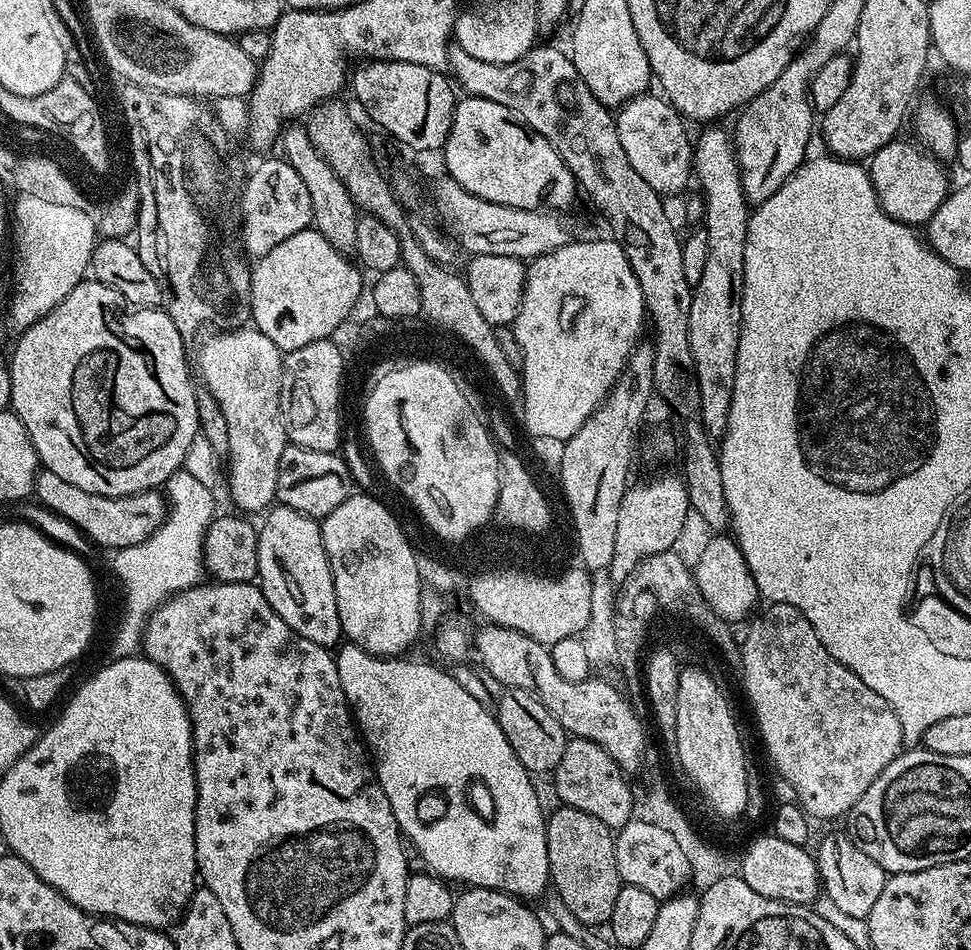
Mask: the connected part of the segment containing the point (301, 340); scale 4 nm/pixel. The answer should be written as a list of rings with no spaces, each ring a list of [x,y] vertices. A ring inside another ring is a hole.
[[[306,227],[286,238],[286,242],[278,242],[270,254],[255,261],[251,323],[284,354],[298,350],[298,346],[310,346],[310,342],[329,339],[332,331],[357,311],[356,303],[364,288],[359,271],[361,269],[326,242],[315,227]]]

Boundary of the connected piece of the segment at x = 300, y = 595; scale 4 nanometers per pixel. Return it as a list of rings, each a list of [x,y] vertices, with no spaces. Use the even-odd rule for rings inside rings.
[[[273,506],[259,525],[258,570],[260,589],[266,602],[274,606],[278,618],[302,638],[332,650],[341,643],[338,598],[334,598],[334,578],[326,554],[321,525],[313,517],[293,508]],[[268,516],[268,517],[267,517]]]

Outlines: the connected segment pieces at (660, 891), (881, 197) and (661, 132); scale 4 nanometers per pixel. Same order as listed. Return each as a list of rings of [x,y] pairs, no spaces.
[[[631,820],[615,833],[616,861],[618,874],[624,884],[638,886],[638,890],[646,890],[646,894],[654,894],[658,901],[671,900],[681,895],[689,887],[691,868],[685,854],[673,835],[666,834],[653,823]]]
[[[904,138],[894,139],[886,146],[882,146],[882,150],[874,153],[867,161],[866,167],[868,176],[872,179],[874,194],[882,206],[882,210],[886,214],[890,214],[890,218],[903,224],[924,226],[927,225],[928,219],[936,213],[938,206],[942,206],[942,202],[948,197],[950,185],[948,185],[948,176],[944,173],[945,165],[925,151],[923,147],[912,144],[907,144]]]
[[[663,95],[635,96],[621,104],[615,113],[618,139],[630,166],[661,198],[676,196],[694,176],[694,140],[684,129],[685,117],[681,116]]]

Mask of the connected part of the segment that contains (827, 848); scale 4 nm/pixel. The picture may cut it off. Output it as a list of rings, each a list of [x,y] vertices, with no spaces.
[[[848,834],[826,837],[815,857],[823,895],[828,896],[843,913],[850,914],[850,917],[867,918],[870,910],[874,910],[874,902],[878,902],[878,897],[882,894],[882,886],[886,886],[888,881],[884,868],[878,866],[874,858],[866,858],[866,854],[862,854],[862,850]]]

